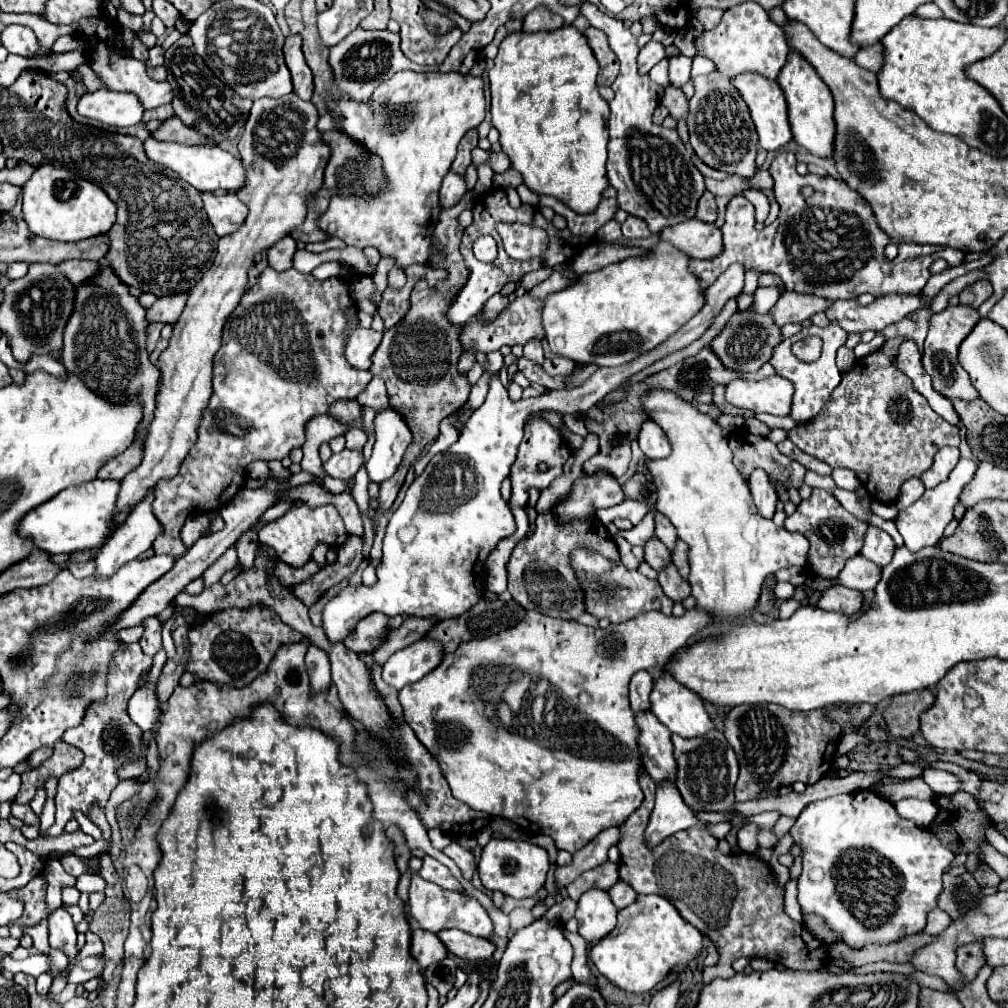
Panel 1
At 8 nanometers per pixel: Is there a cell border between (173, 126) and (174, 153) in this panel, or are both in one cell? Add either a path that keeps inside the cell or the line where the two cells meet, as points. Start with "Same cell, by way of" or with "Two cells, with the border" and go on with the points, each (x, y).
Two cells, with the border (153, 133), (153, 136), (158, 141), (178, 142), (186, 145), (216, 145)

